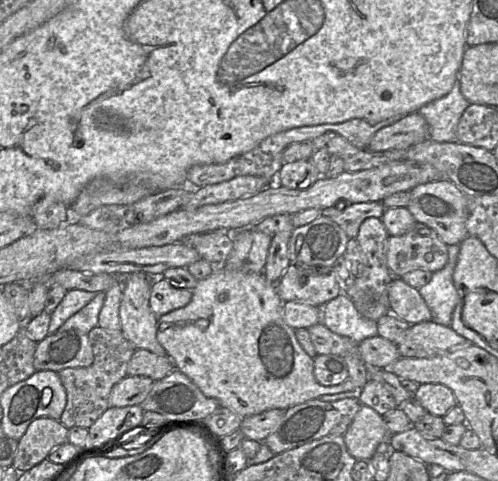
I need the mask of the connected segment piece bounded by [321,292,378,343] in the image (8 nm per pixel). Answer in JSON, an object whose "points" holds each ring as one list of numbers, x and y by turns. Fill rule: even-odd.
{"points":[[345,293,327,302,322,308,322,323,333,333,355,343,378,336,375,321,364,318]]}

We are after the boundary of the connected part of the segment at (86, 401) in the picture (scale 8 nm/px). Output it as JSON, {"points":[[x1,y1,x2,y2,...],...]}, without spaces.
{"points":[[94,327,88,333,94,361,88,367,65,368,58,372,66,391,66,407,60,422,66,428,75,426,89,428,108,408,108,397,113,386,127,376,128,363,136,348,121,330]]}

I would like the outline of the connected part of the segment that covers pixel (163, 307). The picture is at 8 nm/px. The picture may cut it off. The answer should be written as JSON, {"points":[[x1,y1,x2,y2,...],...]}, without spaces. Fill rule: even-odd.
{"points":[[163,277,153,278,149,304,157,317,186,306,192,298,192,290,175,288]]}

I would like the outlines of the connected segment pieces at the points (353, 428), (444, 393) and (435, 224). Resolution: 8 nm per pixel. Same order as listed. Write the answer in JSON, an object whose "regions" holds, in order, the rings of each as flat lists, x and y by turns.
{"regions":[[[361,405,343,435,349,454,356,460,366,461,374,456,378,445,388,441,389,437,383,416,366,405]],[[440,383,419,384,413,397,427,413,439,417,457,405,453,392]],[[449,179,419,184,410,191,407,205,417,223,432,228,447,246,460,244,467,236,468,197]]]}

